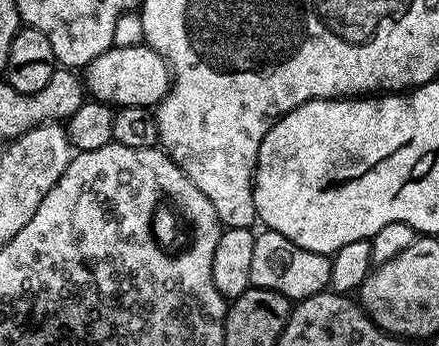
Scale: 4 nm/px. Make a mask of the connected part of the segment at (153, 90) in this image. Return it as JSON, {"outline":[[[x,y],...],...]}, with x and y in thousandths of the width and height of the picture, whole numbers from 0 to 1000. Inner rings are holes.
{"outline":[[[335,130],[271,136],[235,150],[207,173],[189,202],[189,249],[205,286],[241,295],[246,306],[355,309],[376,280],[390,246],[390,205],[383,179]]]}

